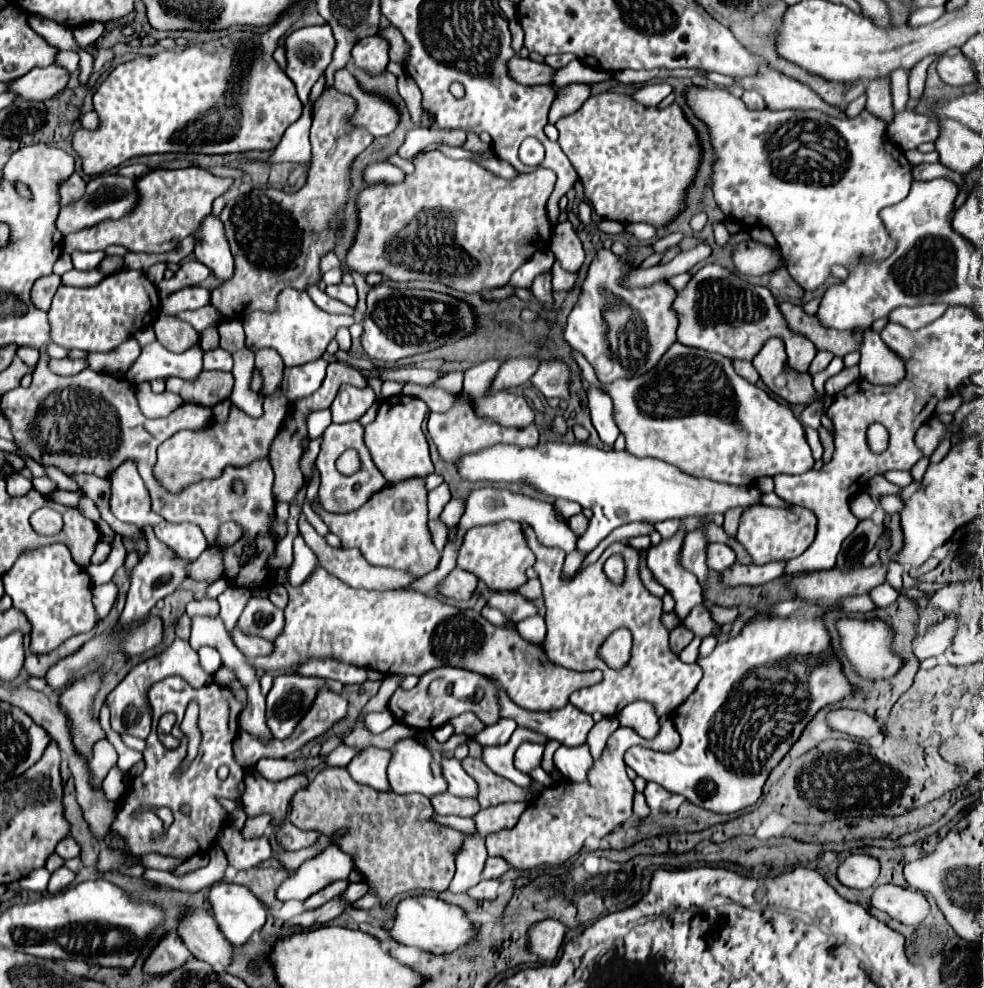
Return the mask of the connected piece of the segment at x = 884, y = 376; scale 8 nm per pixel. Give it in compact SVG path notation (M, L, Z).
M871 328L853 330L861 338L859 370L861 378L871 384L897 384L905 376L905 366L881 340L881 336Z

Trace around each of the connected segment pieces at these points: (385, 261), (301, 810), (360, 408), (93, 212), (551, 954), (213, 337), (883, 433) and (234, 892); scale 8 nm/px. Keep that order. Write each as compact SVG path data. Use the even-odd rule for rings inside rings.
M427 152L413 160L415 172L405 178L399 186L371 184L359 196L361 226L357 232L355 246L351 248L344 268L325 272L322 280L327 285L341 283L345 270L349 272L379 272L385 278L407 282L407 280L429 280L441 282L457 292L485 292L501 288L509 282L511 274L523 266L535 252L545 244L549 246L553 226L547 216L547 200L555 188L557 176L553 170L537 168L531 174L505 180L473 160L451 160L441 152Z
M325 768L307 788L293 796L289 822L303 830L319 830L325 836L333 836L333 844L337 844L345 854L353 856L355 870L359 870L363 882L367 882L369 894L375 894L377 902L381 906L387 906L395 896L411 890L445 892L449 888L449 882L453 880L455 856L463 848L465 834L435 822L433 814L435 810L431 806L431 800L425 796L377 792L365 784L357 784L355 780L351 780L347 768ZM339 830L347 832L343 836L335 836Z
M341 386L335 402L331 404L331 414L335 424L345 424L361 418L371 404L375 402L373 388L355 388L355 386Z
M99 174L89 180L87 192L81 200L71 202L61 208L59 218L57 218L57 228L65 236L81 228L97 226L103 220L119 220L119 218L125 218L137 204L139 204L139 192L137 192L137 184L133 178L125 178L121 174Z
M543 920L529 930L531 952L535 952L543 962L557 960L557 954L563 946L567 928L559 920Z
M217 326L209 328L209 330L203 330L199 334L199 344L203 350L213 350L219 346L219 332L217 332Z
M871 424L869 426L869 446L873 452L881 452L887 446L887 430L881 424Z
M219 882L211 888L209 892L209 902L213 906L213 918L217 920L221 932L225 934L225 938L233 944L233 946L243 946L253 932L259 932L263 928L263 924L267 922L267 912L265 906L255 898L255 894L239 884L227 884L227 882Z

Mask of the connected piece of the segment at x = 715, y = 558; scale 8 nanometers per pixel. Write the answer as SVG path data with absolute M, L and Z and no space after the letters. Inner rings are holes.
M709 544L707 548L707 564L711 570L717 570L717 572L725 572L733 566L735 560L735 552L725 546L725 544Z

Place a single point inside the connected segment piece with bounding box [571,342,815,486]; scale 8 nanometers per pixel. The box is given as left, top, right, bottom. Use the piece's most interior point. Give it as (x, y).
(693, 411)

